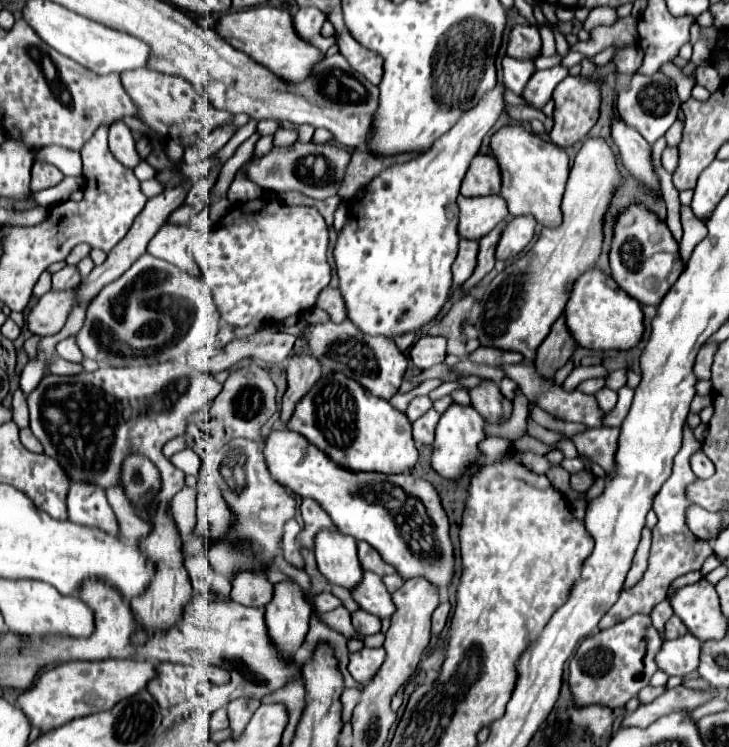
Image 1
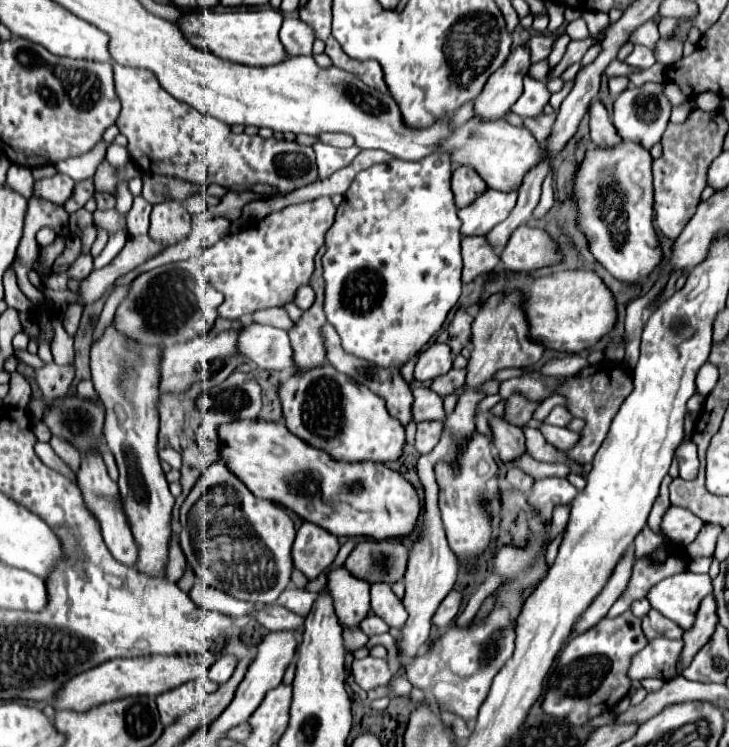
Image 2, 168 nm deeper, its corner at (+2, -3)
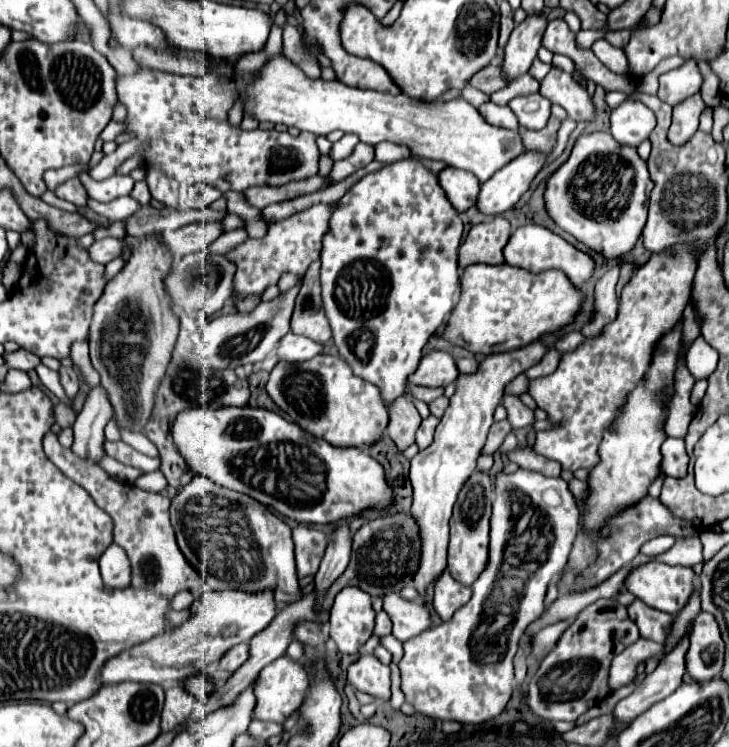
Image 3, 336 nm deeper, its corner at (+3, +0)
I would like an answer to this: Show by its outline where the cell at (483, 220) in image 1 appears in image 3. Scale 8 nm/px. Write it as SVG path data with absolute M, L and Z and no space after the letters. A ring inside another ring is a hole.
M524 151L520 157L512 159L482 183L478 209L484 215L498 215L512 209L530 189L530 183L546 165L546 159L548 155L542 151Z

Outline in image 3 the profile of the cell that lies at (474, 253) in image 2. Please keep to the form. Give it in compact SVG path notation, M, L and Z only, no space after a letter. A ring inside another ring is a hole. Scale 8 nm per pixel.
M494 217L472 225L458 251L458 267L464 269L474 263L500 265L504 263L502 249L510 239L510 223L504 217Z

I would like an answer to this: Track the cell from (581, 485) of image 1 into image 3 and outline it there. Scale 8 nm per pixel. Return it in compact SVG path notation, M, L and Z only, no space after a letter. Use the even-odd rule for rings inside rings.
M518 469L516 473L498 473L494 477L494 503L492 503L492 517L490 517L490 561L488 561L488 567L486 571L480 575L478 581L474 581L472 585L472 599L454 613L454 617L438 627L432 627L428 629L426 633L422 633L420 637L414 637L410 641L404 643L404 657L400 661L400 671L402 671L402 691L406 695L406 701L410 705L414 705L414 709L422 715L428 715L428 717L438 717L438 719L452 719L452 721L460 721L460 723L480 723L480 721L486 721L486 719L492 719L496 715L500 715L506 707L506 703L510 701L512 693L514 693L514 667L512 667L512 659L516 655L516 649L518 649L518 639L522 637L524 629L536 621L542 611L544 611L544 597L546 597L546 589L548 589L548 583L558 577L566 563L568 563L568 553L574 545L574 539L576 539L576 533L580 531L580 509L576 507L576 501L568 489L568 483L564 479L552 479L552 477L544 477L542 473L536 473L536 471L526 471L526 469Z

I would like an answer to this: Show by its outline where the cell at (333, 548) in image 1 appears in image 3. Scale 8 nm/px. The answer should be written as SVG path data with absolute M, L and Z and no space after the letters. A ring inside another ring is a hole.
M342 589L330 609L330 637L342 653L358 653L374 631L372 599L362 589Z

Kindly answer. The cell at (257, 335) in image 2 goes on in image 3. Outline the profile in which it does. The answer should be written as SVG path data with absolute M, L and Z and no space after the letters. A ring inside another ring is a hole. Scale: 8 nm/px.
M288 333L278 343L276 355L280 357L280 361L298 363L298 361L308 361L308 359L320 355L322 351L324 351L324 345L320 345L316 341L310 341L308 337L300 337L300 335Z

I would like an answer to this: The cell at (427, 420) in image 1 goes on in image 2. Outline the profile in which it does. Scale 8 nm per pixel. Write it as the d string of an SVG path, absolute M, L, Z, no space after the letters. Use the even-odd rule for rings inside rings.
M439 420L417 424L415 448L419 450L419 454L429 454L437 446L439 438L441 438L441 422Z

